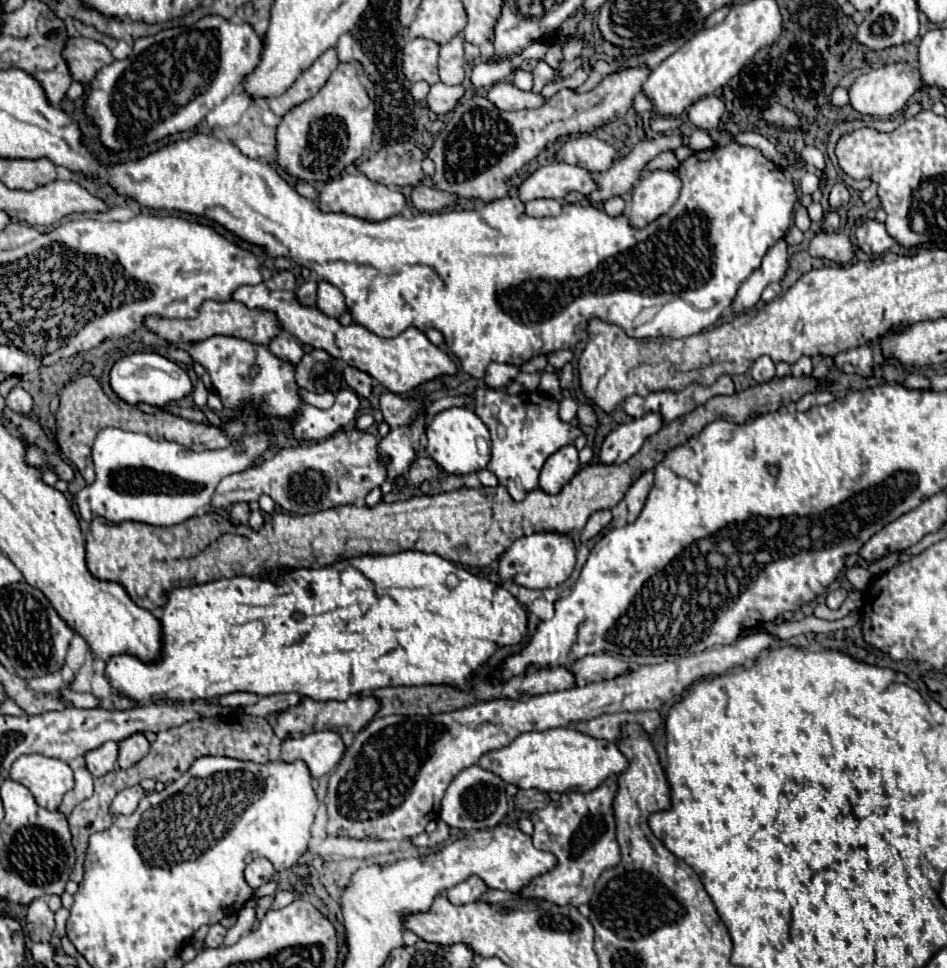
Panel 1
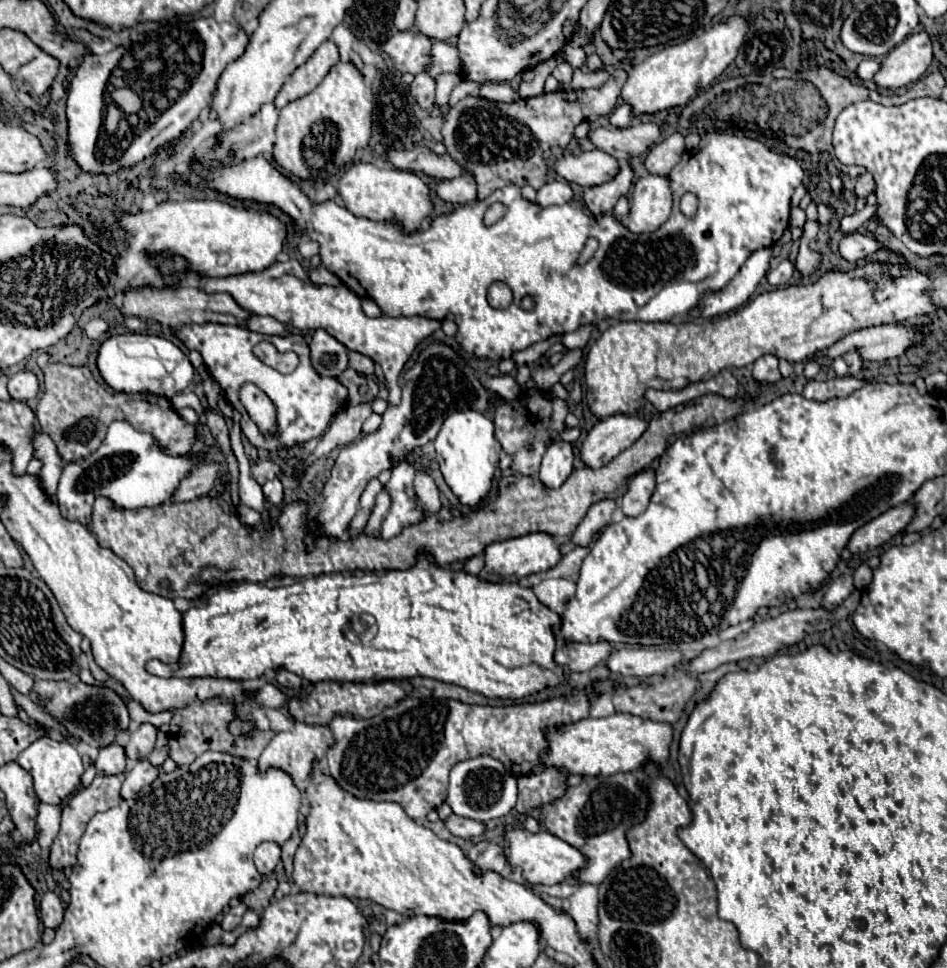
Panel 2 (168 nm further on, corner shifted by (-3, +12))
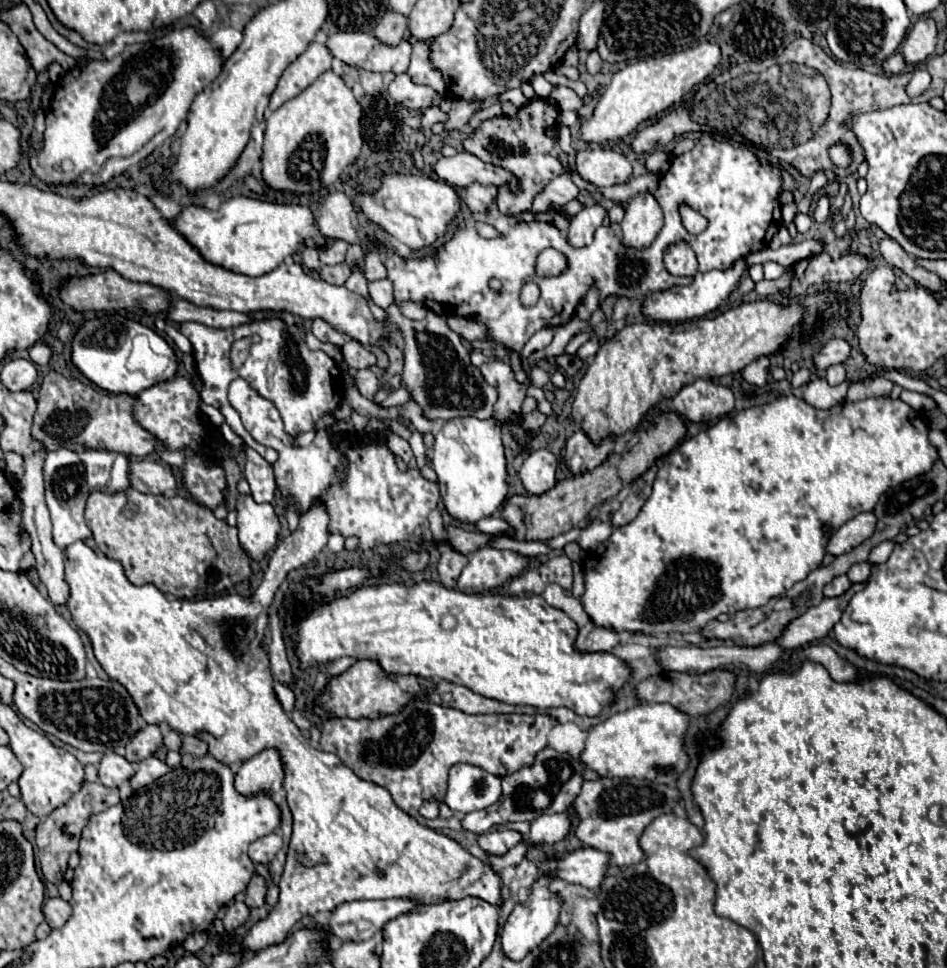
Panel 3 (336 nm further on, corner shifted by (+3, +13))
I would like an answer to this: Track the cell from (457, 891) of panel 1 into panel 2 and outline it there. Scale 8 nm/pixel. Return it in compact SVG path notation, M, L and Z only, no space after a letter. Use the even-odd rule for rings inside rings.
M481 841L481 843L473 845L467 851L467 859L475 865L477 873L485 873L485 871L503 873L503 869L507 867L501 847L493 841Z

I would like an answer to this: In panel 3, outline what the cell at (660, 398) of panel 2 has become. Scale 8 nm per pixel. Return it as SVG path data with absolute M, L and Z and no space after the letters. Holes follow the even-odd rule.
M697 380L679 390L673 398L673 406L689 422L701 424L729 414L735 406L735 398L729 388L713 380Z

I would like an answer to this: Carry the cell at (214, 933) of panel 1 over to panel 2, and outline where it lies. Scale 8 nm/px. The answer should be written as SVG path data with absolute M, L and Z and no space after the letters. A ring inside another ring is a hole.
M239 905L239 907L233 907L225 917L223 917L223 923L221 923L221 927L223 929L227 929L227 931L231 931L235 925L239 925L239 921L241 921L241 915L245 913L245 905Z

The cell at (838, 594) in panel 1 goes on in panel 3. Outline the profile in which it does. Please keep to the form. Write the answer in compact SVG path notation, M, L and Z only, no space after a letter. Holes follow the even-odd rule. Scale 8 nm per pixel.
M843 574L843 576L835 576L835 578L823 588L823 594L829 596L829 598L833 598L833 596L841 596L841 594L847 592L849 586L851 586L851 582L849 582L849 578L847 578L845 574Z

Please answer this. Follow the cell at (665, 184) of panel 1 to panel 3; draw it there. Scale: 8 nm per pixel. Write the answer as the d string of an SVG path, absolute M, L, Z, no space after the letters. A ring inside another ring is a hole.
M637 194L631 198L625 210L625 218L621 222L623 242L629 248L643 250L649 248L651 242L657 238L659 230L663 226L663 212L659 210L659 204L655 202L653 194Z

